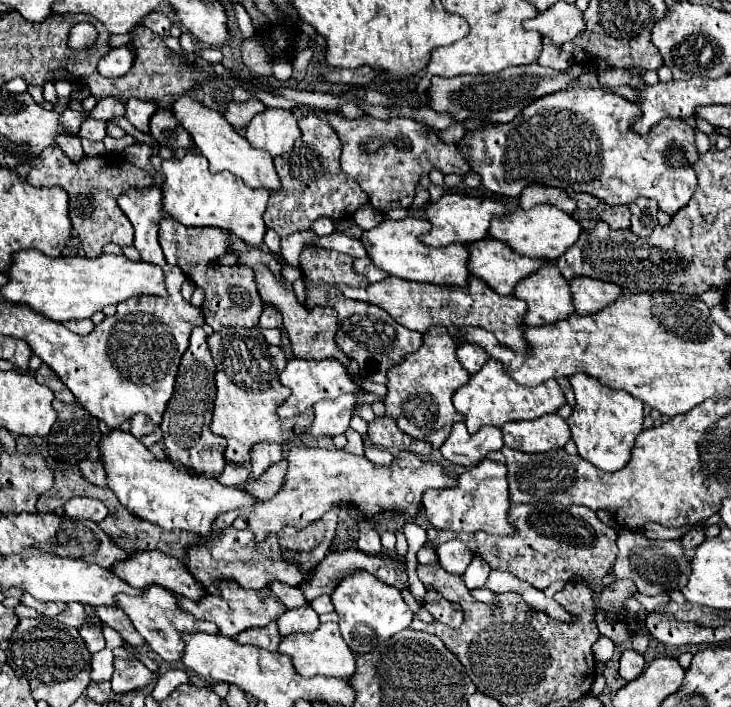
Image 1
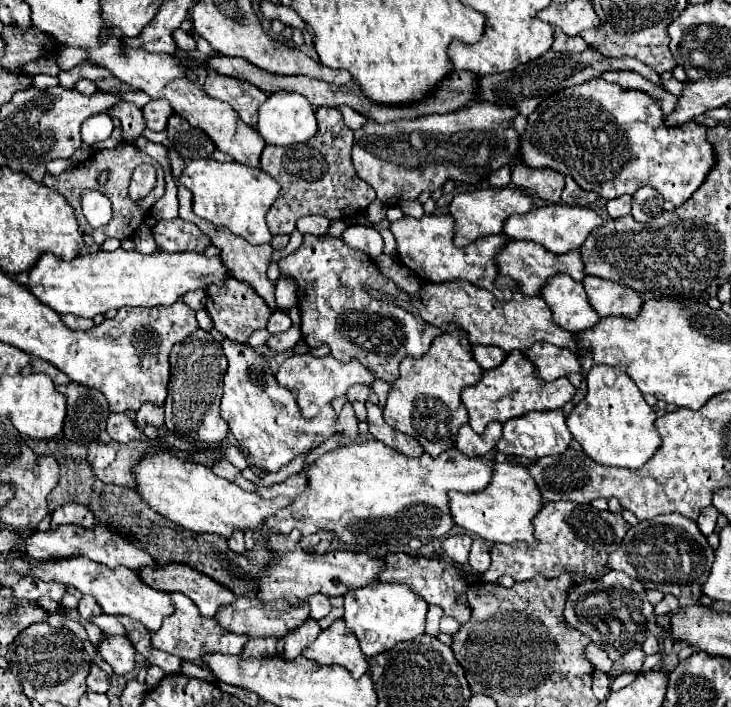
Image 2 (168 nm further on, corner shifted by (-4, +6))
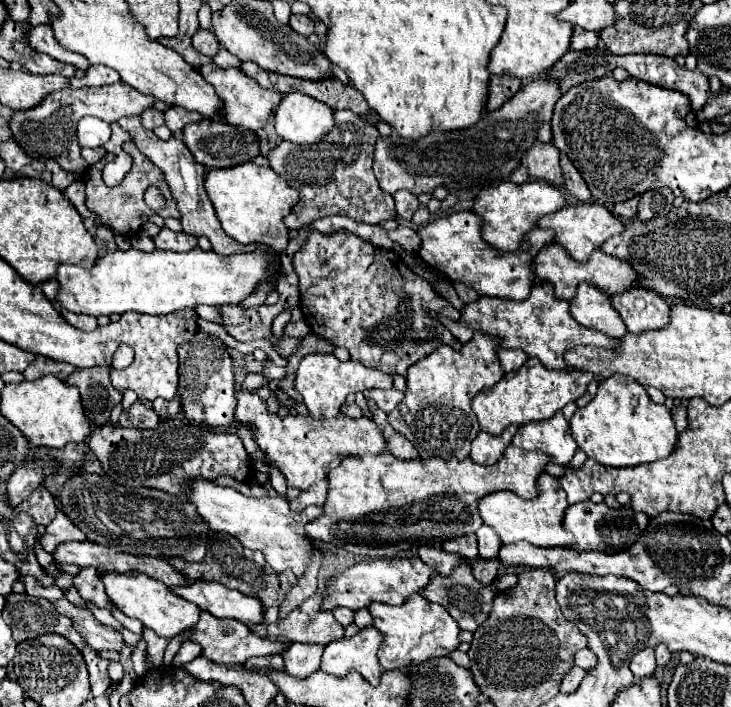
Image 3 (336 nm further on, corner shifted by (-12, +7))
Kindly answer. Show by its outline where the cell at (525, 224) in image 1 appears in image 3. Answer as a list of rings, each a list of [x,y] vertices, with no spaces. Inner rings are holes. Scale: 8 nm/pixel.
[[[592,202],[578,204],[578,206],[564,206],[564,208],[548,214],[548,216],[542,216],[540,220],[536,220],[536,226],[544,228],[544,230],[552,230],[554,232],[554,244],[562,246],[576,262],[588,260],[588,256],[596,248],[600,248],[600,244],[604,240],[608,240],[610,236],[620,234],[624,230],[624,224],[614,214],[610,214],[604,206],[592,204]]]

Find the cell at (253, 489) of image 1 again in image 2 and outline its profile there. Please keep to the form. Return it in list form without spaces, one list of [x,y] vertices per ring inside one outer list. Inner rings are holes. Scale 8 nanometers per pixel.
[[[296,473],[296,475],[288,477],[282,483],[276,483],[276,485],[270,485],[270,487],[258,487],[256,493],[262,495],[264,499],[274,499],[274,497],[290,497],[290,499],[294,499],[300,493],[304,493],[306,487],[308,487],[306,473]]]

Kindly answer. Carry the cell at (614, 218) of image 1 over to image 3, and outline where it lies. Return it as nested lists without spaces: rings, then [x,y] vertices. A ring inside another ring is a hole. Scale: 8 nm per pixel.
[[[630,198],[626,202],[620,202],[614,206],[614,214],[624,218],[624,220],[630,220],[630,218],[636,218],[636,206],[638,206],[638,198]]]

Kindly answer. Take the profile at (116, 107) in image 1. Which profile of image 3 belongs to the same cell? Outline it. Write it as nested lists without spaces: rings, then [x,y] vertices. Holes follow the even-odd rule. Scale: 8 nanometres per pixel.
[[[146,108],[138,118],[140,118],[142,128],[146,128],[146,130],[154,130],[156,126],[162,126],[162,124],[164,124],[162,112],[158,112],[158,110],[154,110],[154,108]]]

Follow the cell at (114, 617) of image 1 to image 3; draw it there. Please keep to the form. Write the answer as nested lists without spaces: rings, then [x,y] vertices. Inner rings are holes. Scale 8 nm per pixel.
[[[144,628],[142,634],[144,634],[144,640],[146,640],[146,644],[148,644],[150,660],[152,660],[156,666],[160,666],[160,664],[162,664],[162,656],[164,656],[164,650],[166,650],[168,640],[156,636],[156,632],[152,632],[150,628]]]

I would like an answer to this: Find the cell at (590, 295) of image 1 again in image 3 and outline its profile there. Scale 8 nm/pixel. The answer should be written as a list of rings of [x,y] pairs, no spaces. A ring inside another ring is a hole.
[[[628,288],[610,296],[614,310],[624,320],[628,332],[644,332],[668,324],[668,302],[652,290]]]

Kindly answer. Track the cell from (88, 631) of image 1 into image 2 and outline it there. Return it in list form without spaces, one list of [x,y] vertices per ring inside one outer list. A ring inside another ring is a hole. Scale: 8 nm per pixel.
[[[84,595],[78,601],[78,611],[80,611],[82,621],[90,621],[92,617],[96,617],[96,615],[102,613],[100,605],[96,605],[96,601],[92,601],[92,597],[84,597]]]

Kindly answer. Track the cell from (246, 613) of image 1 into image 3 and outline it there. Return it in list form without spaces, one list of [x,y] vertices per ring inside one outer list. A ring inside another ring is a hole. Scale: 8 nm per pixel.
[[[294,608],[284,620],[276,620],[272,624],[260,622],[260,624],[248,624],[248,628],[258,636],[286,636],[290,642],[302,642],[302,644],[328,644],[330,640],[336,640],[344,636],[344,628],[334,620],[330,610],[316,610],[312,614],[302,612],[300,608]]]

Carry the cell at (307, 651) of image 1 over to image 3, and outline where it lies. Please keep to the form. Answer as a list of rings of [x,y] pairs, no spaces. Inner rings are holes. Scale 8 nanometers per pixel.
[[[372,626],[358,630],[352,638],[344,636],[340,640],[332,640],[324,648],[320,668],[334,676],[344,676],[344,672],[356,670],[370,684],[378,684],[382,674],[376,656],[380,640],[382,640],[380,632],[376,632],[376,628]]]

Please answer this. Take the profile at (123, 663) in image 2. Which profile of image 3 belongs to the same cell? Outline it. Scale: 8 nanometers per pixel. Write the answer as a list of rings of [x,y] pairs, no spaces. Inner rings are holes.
[[[66,598],[54,602],[56,610],[70,618],[74,628],[78,630],[78,634],[94,648],[94,650],[116,650],[120,652],[124,648],[124,640],[122,640],[122,632],[118,632],[116,628],[104,626],[102,622],[98,622],[92,612],[88,608],[78,608],[72,606]]]

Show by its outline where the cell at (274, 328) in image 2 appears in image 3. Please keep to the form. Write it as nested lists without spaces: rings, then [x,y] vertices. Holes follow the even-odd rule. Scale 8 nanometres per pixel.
[[[298,320],[298,322],[288,322],[284,326],[284,334],[286,336],[306,336],[310,330],[308,330],[308,324],[304,320]]]

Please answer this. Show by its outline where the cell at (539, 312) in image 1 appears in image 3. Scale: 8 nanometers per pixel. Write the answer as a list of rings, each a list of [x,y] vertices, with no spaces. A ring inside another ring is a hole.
[[[578,284],[576,296],[570,300],[570,314],[578,324],[594,328],[610,338],[624,336],[626,332],[620,314],[610,306],[610,298],[590,284]]]

